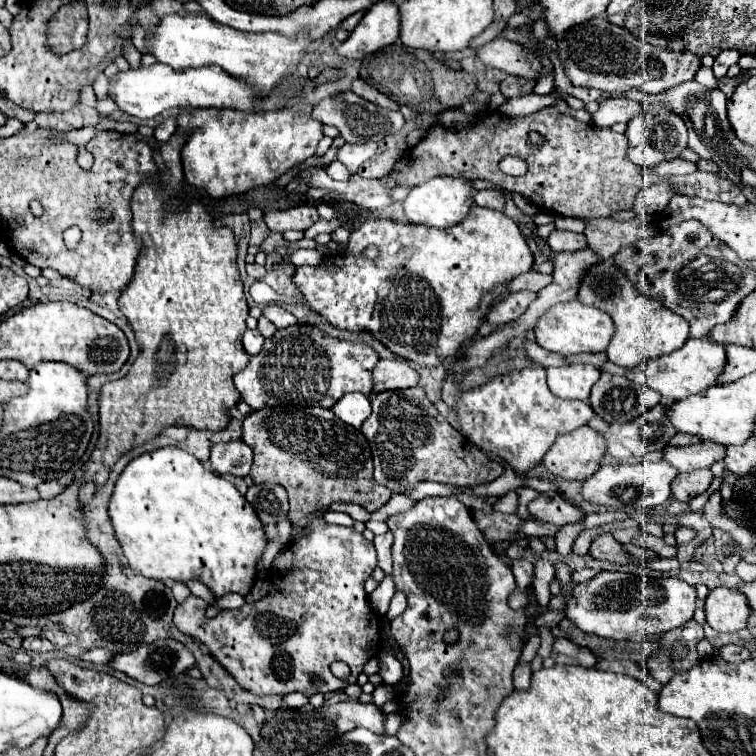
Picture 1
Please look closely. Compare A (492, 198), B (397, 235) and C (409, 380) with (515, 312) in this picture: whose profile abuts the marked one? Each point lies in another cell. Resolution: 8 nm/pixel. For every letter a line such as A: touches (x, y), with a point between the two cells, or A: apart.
A: apart
B: touches (493, 303)
C: apart

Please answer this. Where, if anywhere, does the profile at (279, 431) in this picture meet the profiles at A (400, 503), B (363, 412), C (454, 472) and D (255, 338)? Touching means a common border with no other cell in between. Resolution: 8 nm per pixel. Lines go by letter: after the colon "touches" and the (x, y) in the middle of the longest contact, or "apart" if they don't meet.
A: touches (383, 504)
B: touches (343, 420)
C: touches (373, 463)
D: apart

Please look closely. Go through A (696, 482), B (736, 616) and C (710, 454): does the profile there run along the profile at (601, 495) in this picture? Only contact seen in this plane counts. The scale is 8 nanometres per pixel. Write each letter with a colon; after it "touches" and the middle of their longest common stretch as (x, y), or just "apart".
A: touches (671, 484)
B: apart
C: touches (671, 465)

